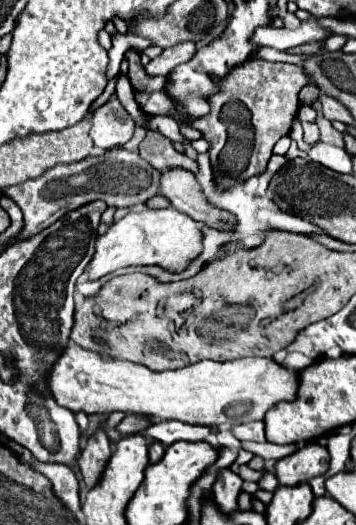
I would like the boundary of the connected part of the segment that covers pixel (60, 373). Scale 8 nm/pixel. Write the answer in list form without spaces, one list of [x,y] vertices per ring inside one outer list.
[[[67,345],[65,355],[59,357],[55,363],[51,377],[49,377],[49,389],[53,397],[57,399],[59,405],[71,409],[71,411],[85,411],[85,413],[111,413],[111,411],[125,411],[125,413],[145,413],[145,415],[155,415],[159,421],[165,419],[175,419],[181,423],[189,425],[239,425],[239,423],[249,423],[263,419],[269,407],[279,401],[289,401],[295,399],[297,393],[297,373],[281,367],[273,359],[265,357],[245,357],[245,359],[235,359],[235,361],[199,361],[193,365],[187,365],[183,369],[173,369],[173,371],[151,371],[145,365],[129,363],[123,359],[105,359],[103,355]]]

